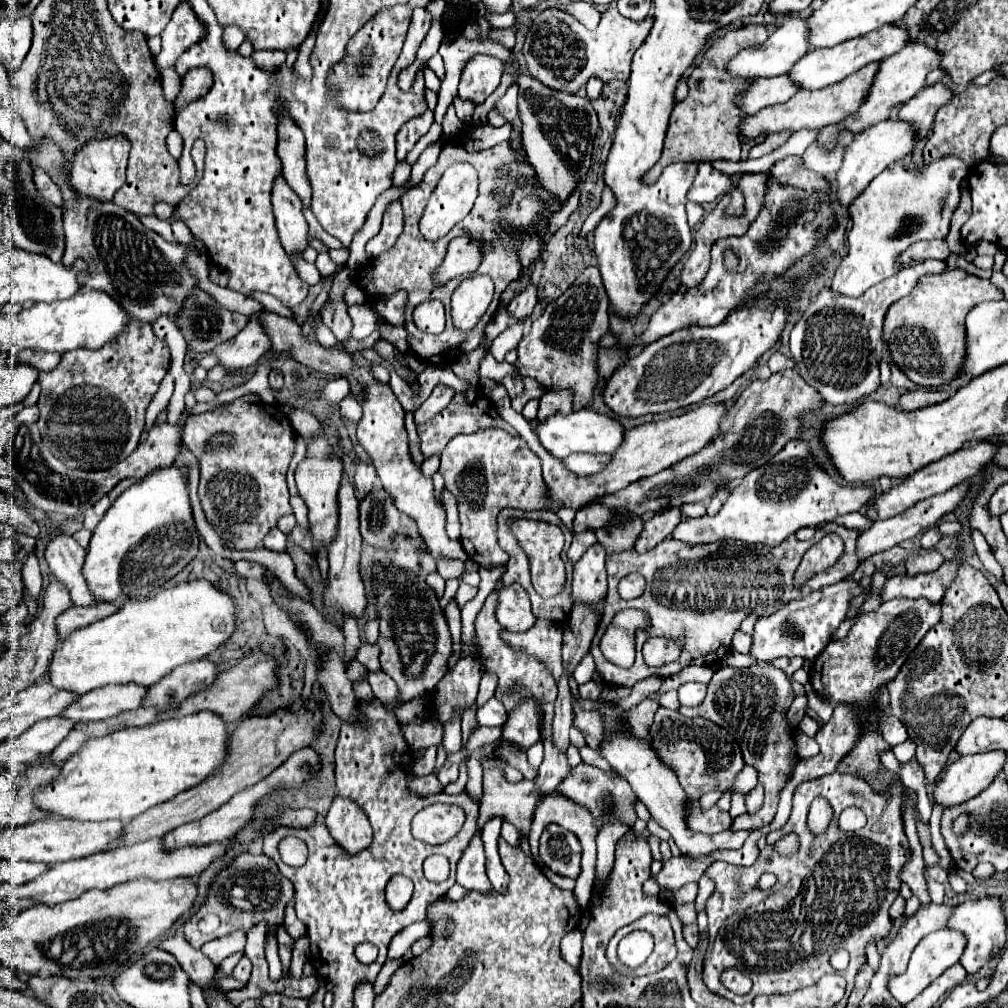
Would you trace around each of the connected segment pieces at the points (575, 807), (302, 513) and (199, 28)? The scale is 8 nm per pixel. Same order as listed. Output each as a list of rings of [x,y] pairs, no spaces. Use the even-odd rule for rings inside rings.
[[[553,790],[551,794],[545,794],[545,800],[537,802],[535,806],[535,812],[533,812],[533,824],[531,824],[531,832],[529,832],[529,844],[531,844],[531,854],[535,856],[535,862],[539,862],[539,836],[541,832],[549,826],[549,824],[559,824],[563,826],[565,830],[573,832],[581,846],[583,846],[583,860],[581,860],[581,866],[583,866],[583,872],[581,876],[577,878],[577,886],[575,886],[575,896],[577,896],[577,904],[581,910],[587,910],[589,906],[589,900],[591,900],[591,886],[593,886],[593,880],[595,880],[595,836],[597,836],[597,826],[595,826],[595,820],[593,820],[593,814],[591,810],[587,810],[587,806],[579,806],[577,802],[573,800],[567,800],[565,794],[561,794],[559,790]]]
[[[291,460],[289,464],[289,472],[287,472],[287,482],[289,482],[289,492],[291,492],[291,506],[293,506],[293,514],[299,522],[299,526],[303,526],[307,530],[307,506],[305,502],[301,500],[301,496],[297,496],[297,486],[295,486],[295,480],[293,480],[293,472],[297,468],[299,462]]]
[[[179,4],[169,20],[167,28],[161,32],[163,50],[161,58],[177,60],[189,46],[201,42],[205,38],[205,24],[195,16],[189,4]]]

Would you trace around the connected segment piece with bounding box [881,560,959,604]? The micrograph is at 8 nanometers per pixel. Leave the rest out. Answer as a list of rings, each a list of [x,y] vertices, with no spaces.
[[[947,560],[941,564],[939,570],[929,574],[917,574],[909,577],[907,574],[893,574],[887,578],[885,586],[881,588],[883,602],[894,598],[905,597],[909,599],[927,598],[929,602],[941,602],[945,594],[945,584],[953,580],[953,568],[957,568],[957,560]]]

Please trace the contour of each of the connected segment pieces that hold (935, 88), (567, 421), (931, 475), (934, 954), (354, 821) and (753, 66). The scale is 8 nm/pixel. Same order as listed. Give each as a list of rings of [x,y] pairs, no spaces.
[[[941,84],[927,86],[897,112],[897,120],[911,124],[915,130],[915,138],[923,140],[933,128],[933,118],[937,110],[951,98],[953,94],[945,86]]]
[[[577,408],[569,414],[553,414],[549,418],[545,418],[543,422],[537,424],[537,428],[533,430],[535,436],[539,438],[541,446],[555,458],[565,458],[573,452],[591,452],[591,454],[613,454],[621,440],[623,440],[623,426],[617,420],[611,420],[605,414],[597,414],[589,408]]]
[[[979,442],[979,444],[973,446],[973,448],[957,450],[955,454],[949,454],[949,456],[945,456],[945,458],[933,462],[933,464],[927,464],[927,466],[921,468],[919,472],[915,472],[915,474],[907,476],[905,480],[897,482],[891,490],[877,494],[877,496],[871,500],[871,504],[869,504],[867,512],[865,512],[865,518],[867,518],[869,522],[887,520],[887,518],[893,518],[893,516],[901,514],[903,510],[907,510],[909,506],[913,506],[913,504],[919,502],[919,500],[925,500],[925,498],[929,498],[929,496],[935,496],[935,494],[941,494],[941,492],[951,490],[951,488],[957,486],[959,482],[963,482],[963,480],[975,476],[987,462],[991,462],[991,460],[993,460],[993,452],[997,452],[995,446],[991,446],[989,442]]]
[[[937,930],[937,932],[931,932],[929,936],[925,936],[913,950],[911,954],[911,960],[907,964],[907,970],[899,976],[893,976],[887,984],[889,992],[895,996],[895,1000],[899,1004],[907,1004],[911,1002],[921,990],[927,988],[929,982],[933,982],[937,976],[941,976],[949,966],[957,964],[959,958],[961,958],[961,952],[965,950],[965,936],[961,936],[959,932],[949,932],[949,930]]]
[[[335,797],[327,814],[327,828],[347,852],[355,854],[371,844],[371,824],[365,812],[349,798]]]
[[[789,18],[767,38],[767,42],[741,50],[733,60],[729,60],[725,70],[731,78],[743,78],[743,80],[781,76],[787,72],[787,68],[791,68],[807,52],[807,48],[809,46],[805,44],[805,20],[803,18]]]

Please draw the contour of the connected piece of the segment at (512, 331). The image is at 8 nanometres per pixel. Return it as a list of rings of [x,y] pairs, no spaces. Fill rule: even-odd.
[[[527,318],[523,322],[521,320],[513,322],[505,332],[501,332],[501,336],[497,336],[497,340],[493,340],[491,354],[501,362],[505,358],[505,354],[521,342],[521,338],[525,334],[525,328],[527,328]]]

